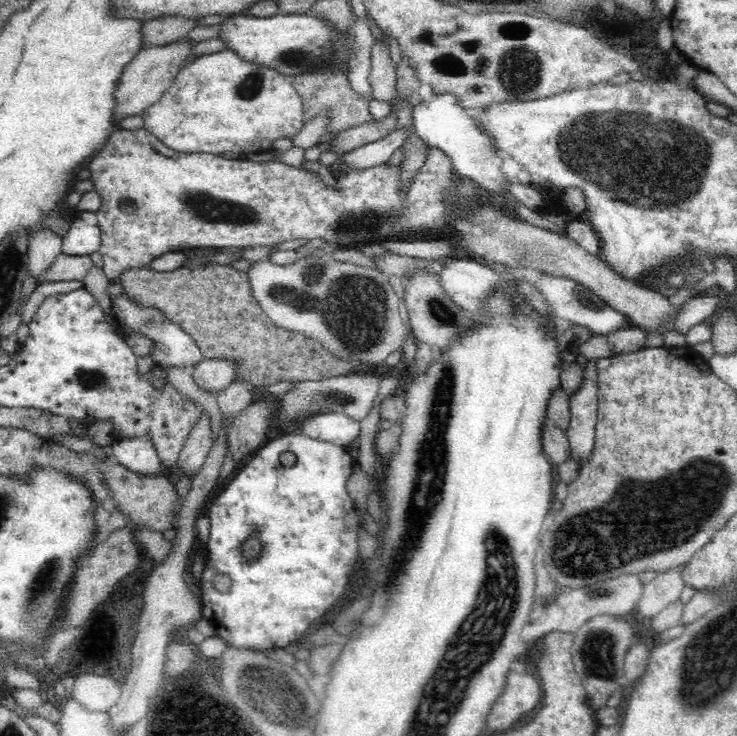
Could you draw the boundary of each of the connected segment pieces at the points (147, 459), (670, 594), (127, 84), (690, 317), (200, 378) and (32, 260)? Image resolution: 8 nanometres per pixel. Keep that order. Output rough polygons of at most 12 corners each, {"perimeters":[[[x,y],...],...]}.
{"perimeters":[[[148,431],[119,438],[111,447],[120,466],[158,474],[159,458]],[[682,565],[644,584],[638,614],[654,618],[679,600]],[[190,41],[144,46],[123,67],[112,124],[172,86]],[[697,292],[682,305],[674,329],[689,328],[714,313],[717,295]],[[204,359],[194,382],[215,395],[234,382],[231,362]],[[49,229],[32,234],[27,273],[42,272],[62,253],[62,238]]]}

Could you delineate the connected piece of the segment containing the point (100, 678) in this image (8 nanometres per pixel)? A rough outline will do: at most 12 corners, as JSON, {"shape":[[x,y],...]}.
{"shape":[[75,675],[71,698],[106,713],[122,685],[107,675]]}

